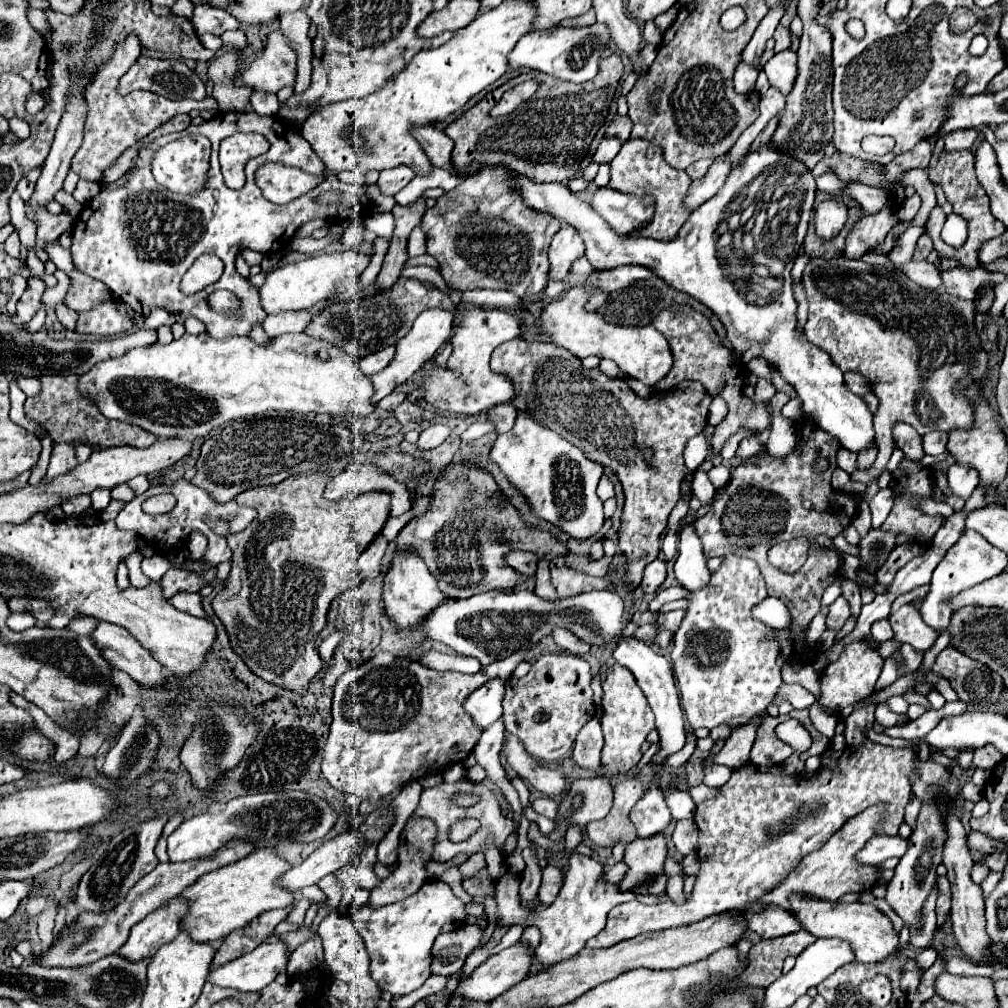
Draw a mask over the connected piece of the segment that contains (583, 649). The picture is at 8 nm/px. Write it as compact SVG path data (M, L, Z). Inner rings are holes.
M555 627L553 629L553 639L555 639L555 643L559 647L563 647L565 651L569 651L573 655L585 655L589 651L589 643L585 643L583 639L579 639L577 635L573 635L565 627Z

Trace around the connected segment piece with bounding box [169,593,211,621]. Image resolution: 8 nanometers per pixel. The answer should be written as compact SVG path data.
M179 593L179 595L175 595L173 599L169 599L177 609L181 609L181 611L187 611L189 615L197 615L197 617L201 617L201 619L209 619L211 621L211 617L205 613L205 609L203 609L203 605L201 605L201 595L199 593Z

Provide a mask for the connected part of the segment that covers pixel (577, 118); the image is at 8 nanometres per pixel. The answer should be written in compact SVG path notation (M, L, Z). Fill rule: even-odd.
M613 53L601 61L599 73L587 83L561 81L541 71L525 71L513 77L509 83L491 91L483 101L479 101L473 109L469 109L445 129L445 133L455 143L455 169L477 171L489 165L505 165L507 169L523 173L539 183L563 183L573 179L581 169L581 161L585 159L595 133L605 123L609 103L613 101L621 75L621 57L619 53ZM527 79L539 81L537 93L505 117L489 117L489 111L503 97L503 93Z

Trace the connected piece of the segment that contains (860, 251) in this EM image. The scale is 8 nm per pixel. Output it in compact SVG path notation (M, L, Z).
M883 209L877 215L863 215L863 219L853 227L853 231L847 237L845 257L859 259L877 245L881 245L891 231L893 225L897 225L899 219L893 215L893 209Z

